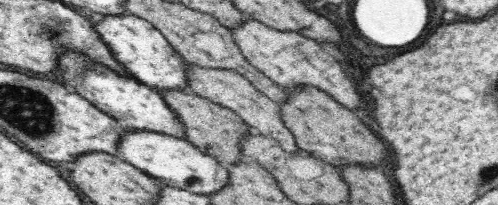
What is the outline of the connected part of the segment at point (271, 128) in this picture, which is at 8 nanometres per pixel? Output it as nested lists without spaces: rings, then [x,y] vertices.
[[[187,64],[184,69],[187,91],[207,98],[213,103],[233,110],[255,132],[279,142],[279,145],[291,153],[299,150],[293,134],[284,126],[280,116],[280,104],[261,93],[247,77],[230,69],[202,68],[195,64]]]

